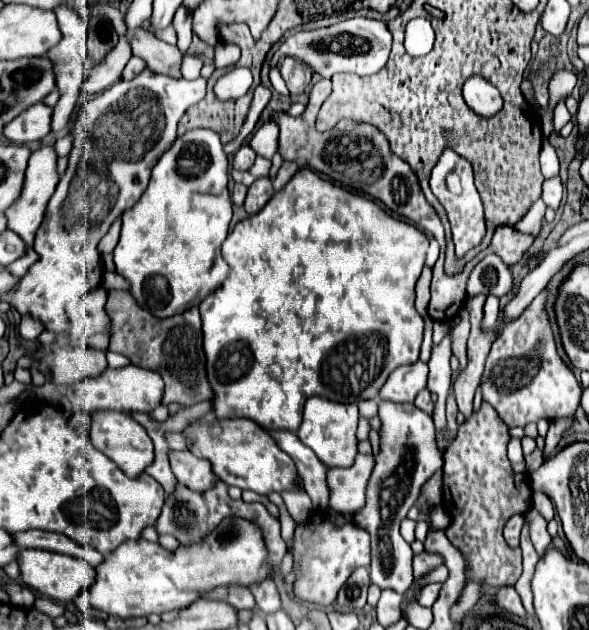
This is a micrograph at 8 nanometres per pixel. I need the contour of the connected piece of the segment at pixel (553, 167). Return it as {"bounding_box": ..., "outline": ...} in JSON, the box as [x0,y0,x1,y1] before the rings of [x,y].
{"bounding_box":[541,141,559,179],"outline":[[[547,141],[541,147],[541,171],[543,171],[545,179],[551,179],[551,177],[557,177],[559,175],[559,159],[557,159],[557,153],[551,147],[551,143],[547,143]]]}

